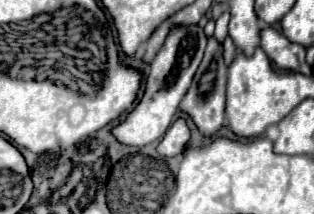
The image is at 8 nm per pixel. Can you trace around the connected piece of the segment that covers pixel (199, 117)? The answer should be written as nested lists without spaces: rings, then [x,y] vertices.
[[[214,38],[208,40],[208,48],[204,54],[204,60],[192,80],[192,86],[186,94],[186,98],[180,104],[180,110],[192,118],[192,122],[198,126],[202,136],[214,136],[224,126],[224,106],[226,106],[226,66],[222,58],[222,44],[218,44]]]

